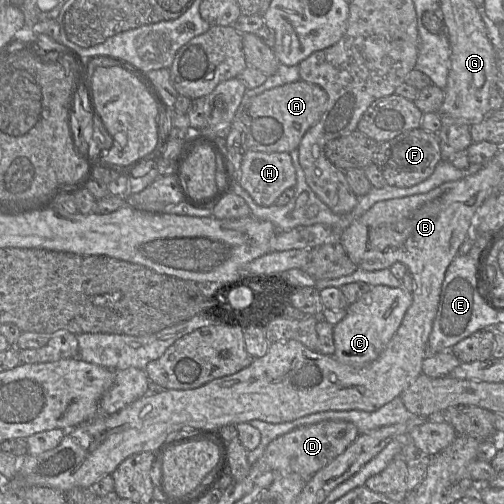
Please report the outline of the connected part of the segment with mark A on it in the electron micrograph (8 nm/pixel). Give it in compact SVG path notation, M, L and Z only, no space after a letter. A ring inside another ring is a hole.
M298 80L262 92L253 97L247 106L240 104L231 126L244 134L248 150L290 153L298 148L304 134L319 121L327 100L328 95L322 87Z

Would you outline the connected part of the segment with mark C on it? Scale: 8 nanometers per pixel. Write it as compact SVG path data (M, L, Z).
M374 285L346 308L345 317L333 326L334 357L343 364L362 367L376 360L397 332L412 304L412 294L405 287Z

